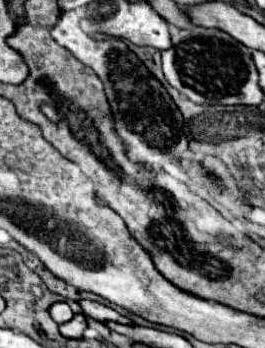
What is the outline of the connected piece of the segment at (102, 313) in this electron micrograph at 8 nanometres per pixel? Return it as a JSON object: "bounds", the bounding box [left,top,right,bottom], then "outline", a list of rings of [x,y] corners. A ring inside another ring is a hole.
{"bounds":[78,300,130,324],"outline":[[[80,300],[78,302],[82,312],[88,316],[88,318],[96,318],[100,322],[106,322],[106,320],[114,320],[114,322],[120,322],[120,324],[128,324],[130,320],[122,314],[118,314],[114,308],[106,306],[106,304],[100,304],[100,302],[94,302],[94,300]]]}

